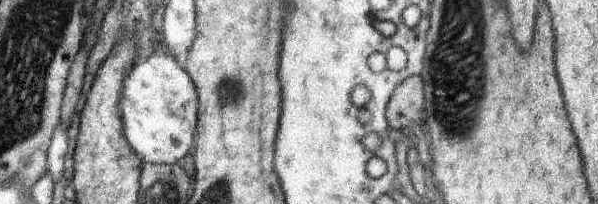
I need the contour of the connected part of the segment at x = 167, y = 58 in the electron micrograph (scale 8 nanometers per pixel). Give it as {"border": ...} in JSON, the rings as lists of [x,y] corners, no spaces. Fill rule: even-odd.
{"border":[[[155,52],[144,63],[136,63],[123,83],[121,118],[123,134],[128,145],[143,162],[153,164],[176,164],[190,153],[197,132],[199,101],[196,86],[183,66],[170,55]]]}

